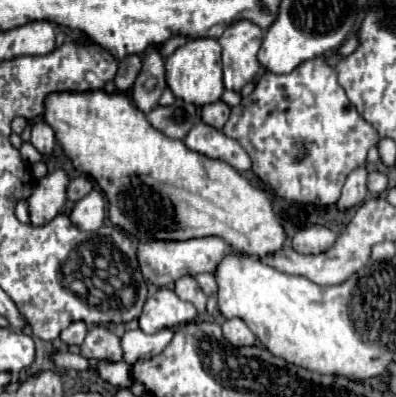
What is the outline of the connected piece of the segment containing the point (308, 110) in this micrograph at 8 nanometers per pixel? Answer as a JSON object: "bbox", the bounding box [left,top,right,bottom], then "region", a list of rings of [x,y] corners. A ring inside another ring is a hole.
{"bbox":[223,56,379,206],"region":[[[323,56],[303,62],[289,74],[263,72],[255,90],[231,110],[231,118],[223,126],[223,134],[243,146],[253,160],[251,170],[267,182],[279,198],[313,206],[333,206],[341,196],[347,174],[357,166],[365,166],[369,148],[379,140],[375,128],[357,114],[345,90],[339,86],[335,70],[325,64]]]}

